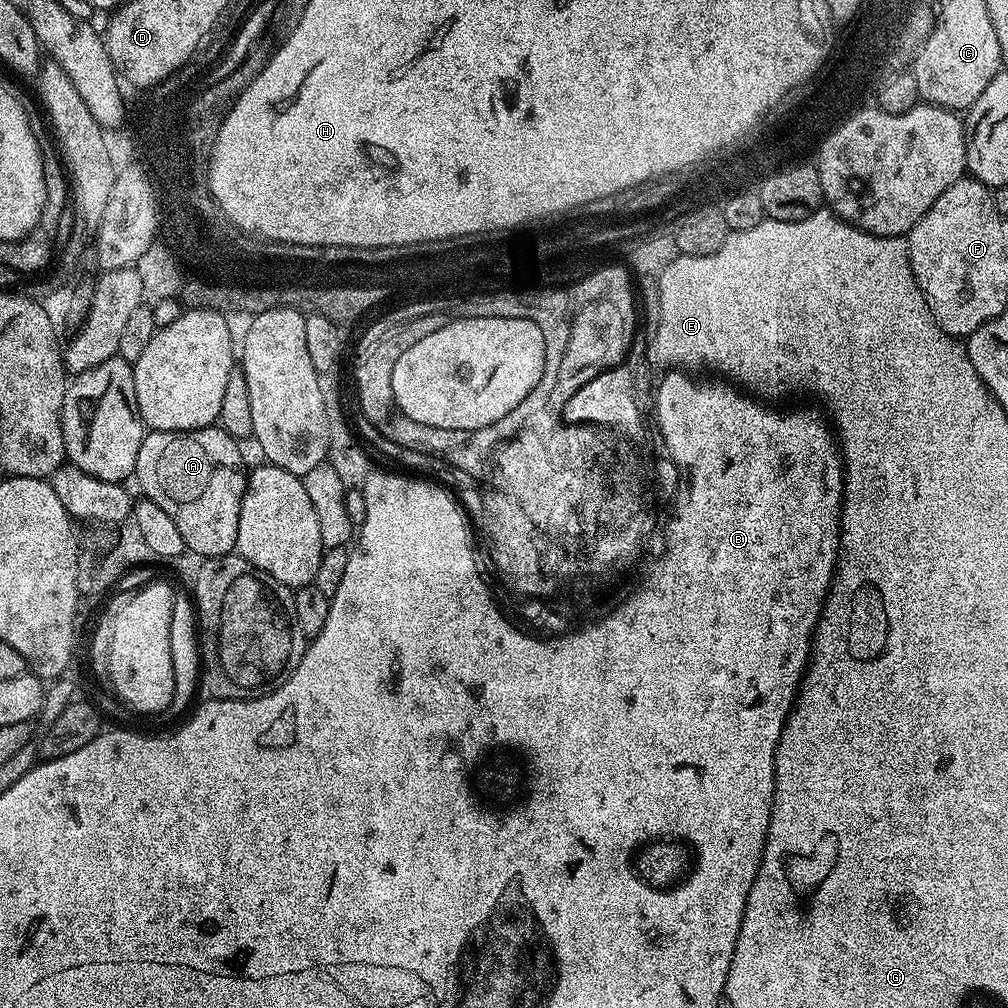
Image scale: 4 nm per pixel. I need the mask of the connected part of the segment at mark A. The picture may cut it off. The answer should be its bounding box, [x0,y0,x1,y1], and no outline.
[134,426,246,558]

